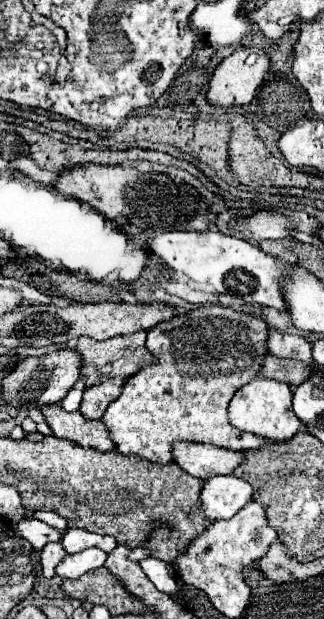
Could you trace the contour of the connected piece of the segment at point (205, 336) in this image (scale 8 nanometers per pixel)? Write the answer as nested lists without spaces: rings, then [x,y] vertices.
[[[226,307],[192,309],[184,315],[172,317],[170,321],[162,321],[156,327],[152,327],[146,337],[146,349],[156,357],[158,363],[148,365],[140,369],[136,375],[132,375],[128,383],[124,383],[122,395],[108,407],[108,411],[102,417],[116,449],[122,455],[142,457],[146,461],[166,465],[172,461],[172,441],[176,439],[210,443],[232,451],[248,451],[266,443],[266,439],[256,439],[256,435],[236,431],[228,423],[228,404],[234,395],[234,389],[248,383],[248,373],[260,371],[262,357],[264,353],[268,353],[266,343],[268,325],[262,319]]]

